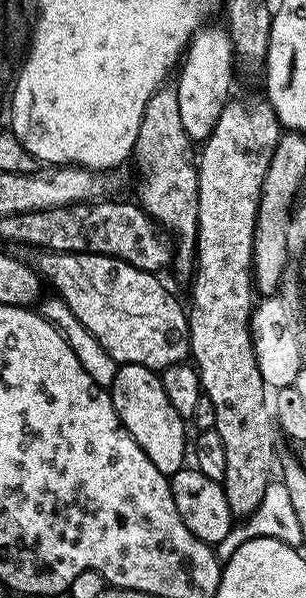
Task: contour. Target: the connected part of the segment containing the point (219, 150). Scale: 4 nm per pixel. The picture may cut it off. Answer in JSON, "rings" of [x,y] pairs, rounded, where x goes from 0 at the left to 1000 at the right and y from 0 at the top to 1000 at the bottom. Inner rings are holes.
{"rings":[[[761,164],[725,182],[725,196],[712,196],[712,209],[699,209],[699,222],[663,234],[657,249],[647,253],[647,370],[641,376],[641,431],[634,435],[634,452],[621,462],[627,472],[627,508],[618,505],[608,513],[614,530],[614,585],[621,589],[624,605],[641,615],[654,632],[654,651],[663,666],[683,667],[699,676],[699,704],[706,706],[699,719],[712,731],[725,731],[725,744],[739,749],[739,798],[732,799],[732,823],[739,824],[739,844],[752,844],[752,858],[761,865],[807,865],[843,851],[843,843],[856,838],[856,824],[869,824],[879,808],[892,806],[889,773],[902,768],[902,734],[908,736],[905,719],[895,716],[895,702],[882,686],[882,661],[856,637],[856,624],[843,617],[843,604],[830,590],[824,575],[824,522],[830,518],[830,472],[824,446],[824,415],[833,403],[833,386],[840,381],[837,360],[846,356],[846,333],[856,323],[859,298],[869,296],[869,286],[882,278],[882,266],[895,258],[899,244],[908,242],[912,229],[922,221],[908,196],[895,182],[873,169],[850,172],[794,172],[791,167]]]}

